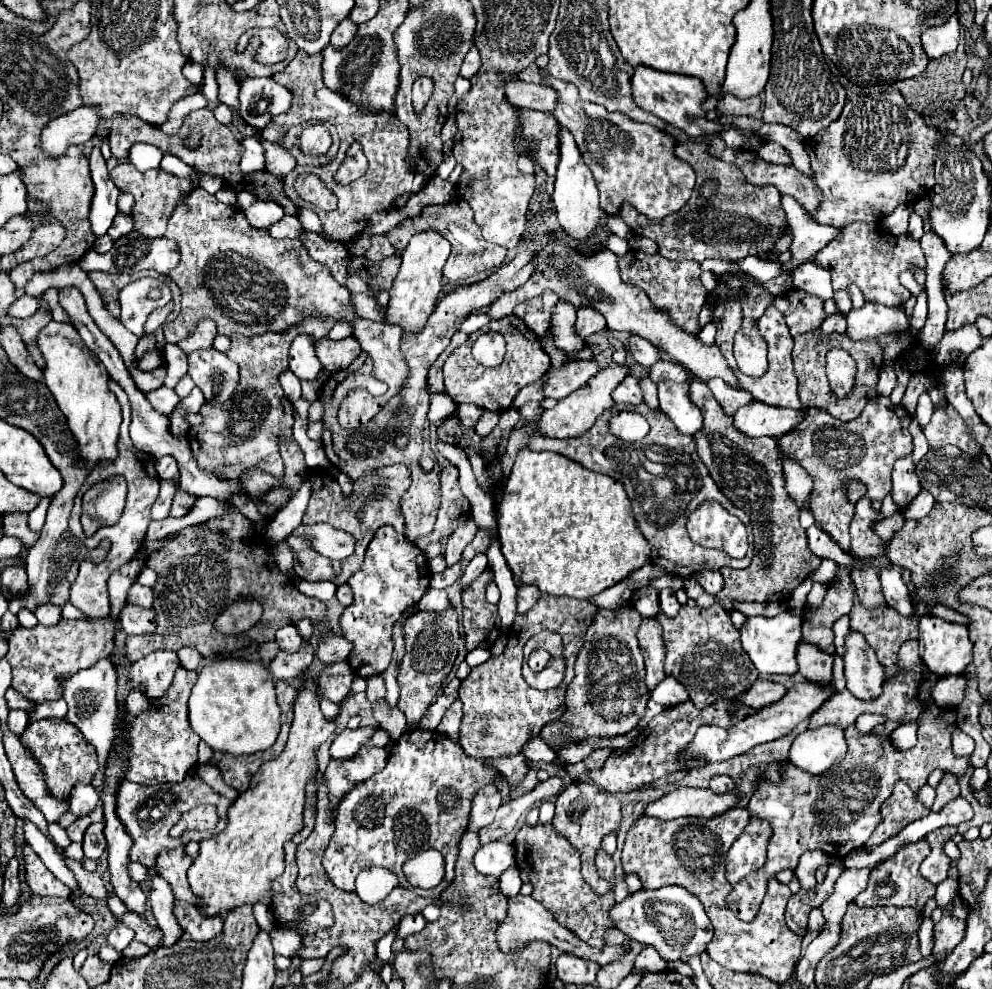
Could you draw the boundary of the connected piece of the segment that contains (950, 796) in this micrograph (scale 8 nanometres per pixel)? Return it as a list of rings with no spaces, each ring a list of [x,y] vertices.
[[[945,772],[941,784],[937,786],[937,798],[935,798],[935,804],[931,810],[937,812],[939,808],[943,808],[943,804],[949,804],[957,796],[959,796],[959,784],[957,784],[955,776],[949,776],[949,772]]]

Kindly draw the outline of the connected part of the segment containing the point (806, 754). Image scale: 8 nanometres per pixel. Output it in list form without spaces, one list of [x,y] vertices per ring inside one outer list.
[[[821,726],[797,736],[789,750],[789,760],[809,774],[823,774],[833,764],[841,762],[845,754],[847,742],[843,728]]]

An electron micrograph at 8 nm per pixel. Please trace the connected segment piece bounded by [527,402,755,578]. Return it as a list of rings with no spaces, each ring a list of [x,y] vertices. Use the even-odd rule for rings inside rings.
[[[643,402],[635,406],[635,410],[639,414],[645,416],[645,420],[649,422],[651,430],[649,434],[635,442],[623,442],[615,436],[611,436],[607,432],[607,420],[621,412],[627,410],[627,404],[615,404],[611,410],[607,410],[607,416],[599,418],[583,436],[579,438],[571,438],[571,440],[553,440],[553,438],[545,438],[539,432],[531,432],[531,442],[527,448],[531,450],[551,450],[551,452],[559,452],[563,456],[569,456],[571,460],[577,460],[579,464],[583,464],[585,468],[593,470],[593,472],[601,472],[607,476],[613,476],[615,480],[619,480],[625,486],[625,492],[633,504],[633,514],[637,520],[639,530],[643,532],[643,536],[647,538],[647,542],[651,544],[651,560],[655,566],[661,566],[663,570],[667,570],[669,574],[675,574],[679,578],[689,578],[695,572],[703,570],[703,568],[711,568],[711,570],[719,570],[723,566],[729,568],[747,568],[749,562],[754,556],[754,536],[752,533],[752,524],[749,516],[740,508],[735,508],[717,488],[717,484],[711,480],[705,464],[699,460],[697,456],[697,448],[695,442],[691,440],[691,436],[683,436],[675,424],[671,424],[671,420],[665,416],[665,412],[661,410],[651,410],[649,406],[645,406]],[[643,478],[673,478],[675,480],[675,492],[671,498],[663,500],[661,504],[651,504],[651,506],[643,506]],[[711,500],[719,502],[726,510],[737,516],[746,526],[748,531],[749,548],[745,558],[737,560],[727,556],[725,552],[719,550],[707,550],[699,544],[695,544],[689,536],[687,536],[687,516],[691,512],[695,512],[699,508],[699,504]]]

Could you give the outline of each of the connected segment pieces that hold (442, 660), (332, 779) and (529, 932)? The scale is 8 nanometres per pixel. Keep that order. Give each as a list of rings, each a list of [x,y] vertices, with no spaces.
[[[449,602],[447,610],[443,612],[413,612],[405,624],[403,624],[403,636],[405,636],[405,656],[399,662],[399,710],[405,712],[407,718],[415,720],[423,718],[425,710],[431,706],[437,692],[441,692],[453,662],[457,658],[459,648],[459,616],[455,612],[455,606]]]
[[[371,740],[359,750],[353,760],[331,760],[325,770],[325,780],[331,796],[333,810],[337,808],[339,800],[357,784],[365,782],[373,774],[381,772],[387,764],[389,752],[385,748],[375,748]]]
[[[513,896],[509,898],[509,908],[507,908],[507,916],[503,922],[497,924],[497,944],[499,944],[499,950],[501,952],[515,952],[515,950],[523,950],[529,942],[533,940],[543,940],[543,942],[549,942],[551,946],[555,946],[559,952],[567,952],[567,954],[575,954],[575,956],[581,956],[585,960],[593,960],[601,966],[613,962],[613,960],[619,960],[623,954],[625,954],[625,948],[619,946],[605,946],[601,950],[585,944],[583,940],[579,940],[569,928],[561,926],[555,922],[555,918],[551,916],[551,912],[547,912],[537,900],[533,900],[531,896]]]

